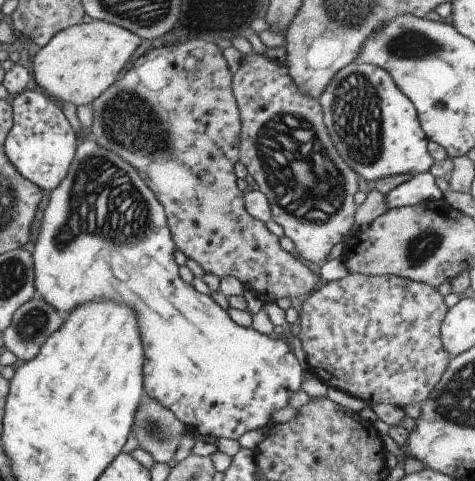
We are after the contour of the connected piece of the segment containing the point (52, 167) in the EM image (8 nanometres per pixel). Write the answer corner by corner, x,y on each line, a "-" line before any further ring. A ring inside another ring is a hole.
25,89
11,97
12,125
3,150
9,162
23,178
41,190
52,191
68,173
77,141
71,126
55,101
37,90

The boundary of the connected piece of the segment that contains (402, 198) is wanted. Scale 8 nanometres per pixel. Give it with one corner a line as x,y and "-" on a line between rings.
425,171
403,181
383,195
388,208
420,205
425,201
441,199
442,192
435,185
433,178
431,173

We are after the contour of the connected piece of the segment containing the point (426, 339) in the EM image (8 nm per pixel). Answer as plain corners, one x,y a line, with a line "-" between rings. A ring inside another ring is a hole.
348,272
343,278
325,282
319,289
311,292
309,298
302,304
300,314
298,314
299,332
297,337
301,342
305,355
304,359
311,370
311,374
315,375
322,383
325,383
327,387
342,390
346,394
359,398
359,400
363,400
371,406
383,403
403,408
407,404
420,404
428,397
428,394
432,392
432,388
437,384
452,358
444,349
440,339
440,324
447,309
443,303
443,297
431,285
418,283
397,275
367,276

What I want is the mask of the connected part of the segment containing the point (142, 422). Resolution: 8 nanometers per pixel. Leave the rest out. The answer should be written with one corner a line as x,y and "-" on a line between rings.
142,396
133,413
130,435
135,436
138,448
145,450
154,462
169,462
187,432
197,441
199,436
157,399

